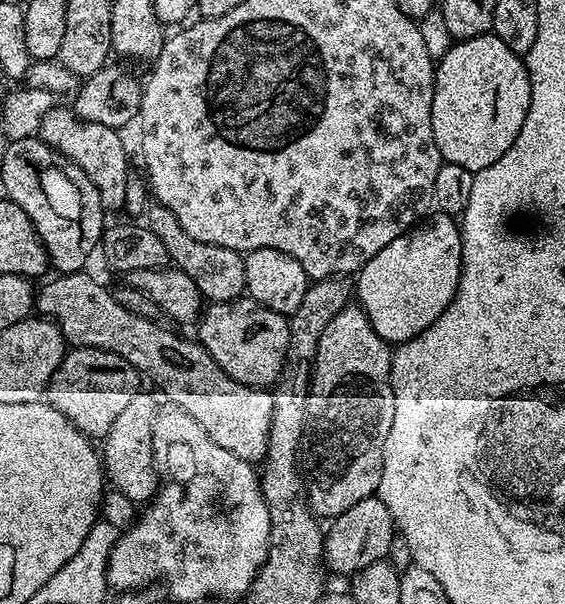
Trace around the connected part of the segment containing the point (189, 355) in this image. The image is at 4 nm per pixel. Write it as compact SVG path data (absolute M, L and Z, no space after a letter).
M89 271L67 272L55 275L55 280L47 279L43 288L36 292L36 308L43 317L52 318L62 331L67 345L79 348L103 348L114 352L137 368L143 377L154 379L153 387L163 397L170 399L175 408L183 408L204 430L208 430L208 438L216 442L216 446L224 446L224 450L232 450L236 458L251 462L262 462L266 458L266 449L270 443L270 423L274 413L274 398L269 391L252 388L231 378L212 358L212 354L197 339L185 340L173 332L173 327L165 328L158 320L149 320L140 314L132 314L116 302L113 291L105 288L98 280L89 276Z

